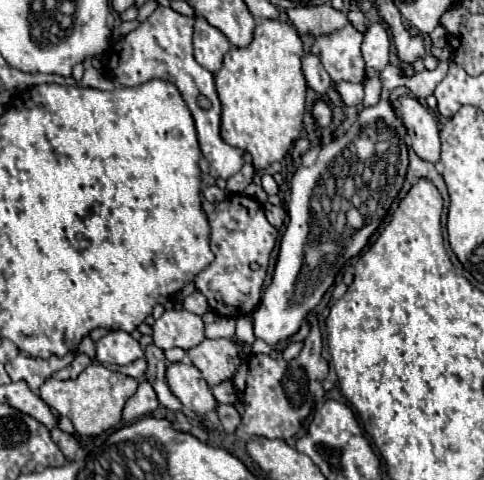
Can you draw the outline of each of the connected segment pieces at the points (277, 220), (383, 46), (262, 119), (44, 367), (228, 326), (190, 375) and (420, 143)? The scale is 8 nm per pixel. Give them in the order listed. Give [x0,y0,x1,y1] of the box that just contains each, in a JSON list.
[[264,204,286,228],[362,22,390,78],[214,20,308,170],[6,352,76,394],[204,320,234,338],[166,364,218,416],[392,94,440,162]]

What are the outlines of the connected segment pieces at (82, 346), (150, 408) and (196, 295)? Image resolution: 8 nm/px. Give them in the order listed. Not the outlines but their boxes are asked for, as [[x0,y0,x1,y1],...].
[[76,336,98,363],[124,378,160,422],[182,290,210,316]]

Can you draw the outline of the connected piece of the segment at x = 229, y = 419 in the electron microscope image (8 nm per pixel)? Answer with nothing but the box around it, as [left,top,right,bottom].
[216,404,242,434]

